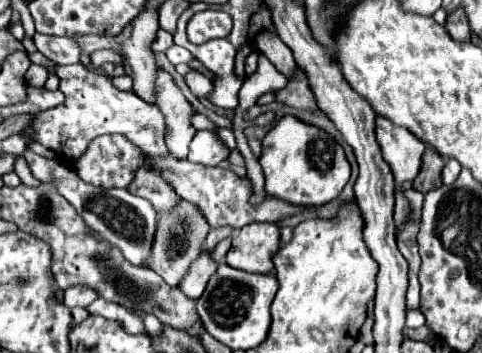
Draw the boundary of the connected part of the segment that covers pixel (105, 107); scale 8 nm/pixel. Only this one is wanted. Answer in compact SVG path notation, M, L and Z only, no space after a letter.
M82 64L56 66L54 74L60 78L60 90L64 90L64 104L46 110L34 118L36 134L32 140L44 144L54 150L64 162L72 164L80 154L84 154L88 142L100 134L124 134L132 144L140 146L144 154L148 154L148 162L162 158L168 154L164 144L164 114L158 106L152 106L138 98L134 92L122 92L112 86L112 80L104 74L96 74Z

